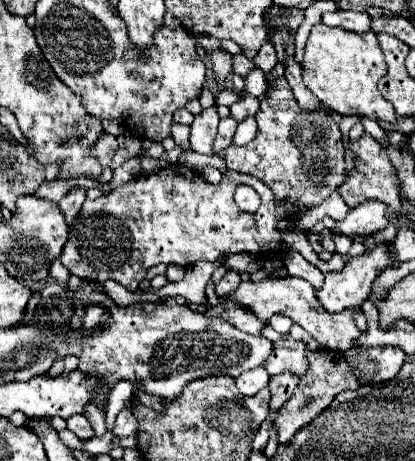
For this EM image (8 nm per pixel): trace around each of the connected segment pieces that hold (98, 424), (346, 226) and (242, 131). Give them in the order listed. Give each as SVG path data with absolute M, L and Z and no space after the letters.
M88 406L88 412L84 416L88 418L88 422L90 422L92 430L96 432L96 436L102 436L106 432L106 414L102 410Z
M368 200L350 210L344 220L336 222L332 232L338 236L356 238L356 236L370 236L372 232L378 232L386 226L388 226L386 204L378 200Z
M250 116L250 118L246 118L244 122L238 124L232 142L234 142L236 146L246 146L254 136L256 136L256 120Z

